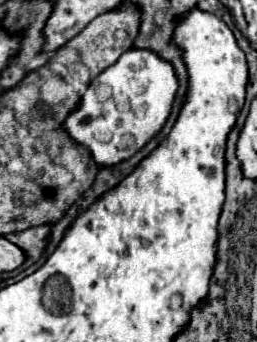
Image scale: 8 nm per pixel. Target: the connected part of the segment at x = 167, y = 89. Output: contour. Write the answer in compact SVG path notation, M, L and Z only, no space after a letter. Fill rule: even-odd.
M127 49L113 65L103 69L87 87L87 91L81 95L77 107L69 111L65 117L61 129L67 133L67 137L85 149L91 151L93 161L99 167L111 167L117 165L129 157L133 157L149 139L153 139L165 125L165 121L171 115L173 101L179 89L179 79L175 73L175 67L159 57L151 49Z

